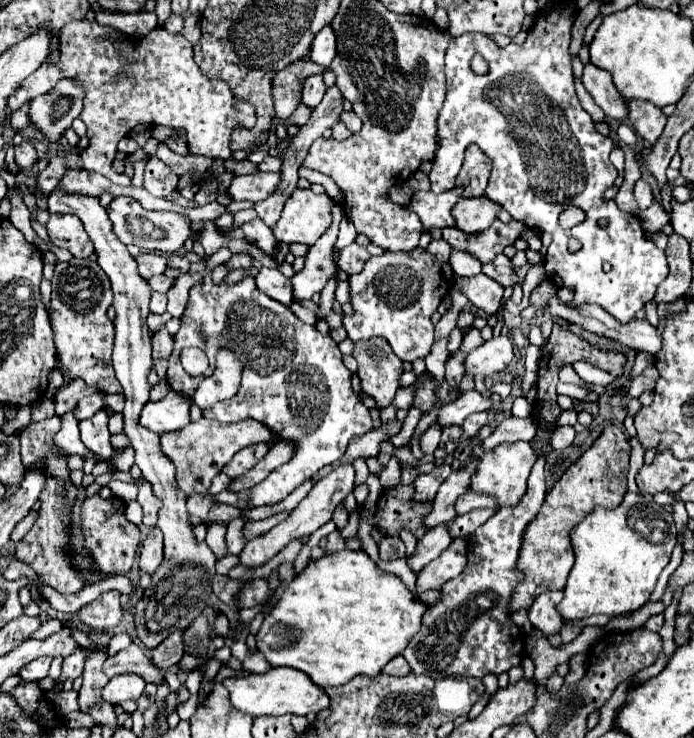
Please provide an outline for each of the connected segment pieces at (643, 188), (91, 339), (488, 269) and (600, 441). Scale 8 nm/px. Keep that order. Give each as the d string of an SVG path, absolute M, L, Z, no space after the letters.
M638 179L638 181L636 181L636 185L634 185L634 197L636 197L636 203L638 203L640 209L642 209L642 207L648 209L648 207L654 203L652 189L650 189L650 185L648 185L644 179Z
M90 259L62 261L52 277L52 331L62 365L72 377L82 377L88 385L104 393L122 393L122 387L110 367L110 351L114 347L114 323L106 311L110 303L110 281L102 275L98 263Z
M502 253L502 255L496 255L494 261L482 265L482 271L484 271L488 277L492 277L494 281L498 281L502 287L510 287L510 285L516 285L518 281L522 283L526 273L528 273L531 267L532 265L528 262L521 268L512 269L510 259Z
M606 425L602 435L592 443L592 447L578 461L574 461L566 469L566 473L556 481L556 485L548 491L540 513L526 527L526 533L524 533L518 569L522 569L526 577L514 591L514 599L510 601L510 611L528 609L532 601L546 589L564 589L566 579L570 575L570 567L574 565L574 551L570 547L570 531L590 511L594 511L596 505L614 509L618 507L618 503L622 503L626 495L630 451L632 447L624 431L616 425Z

